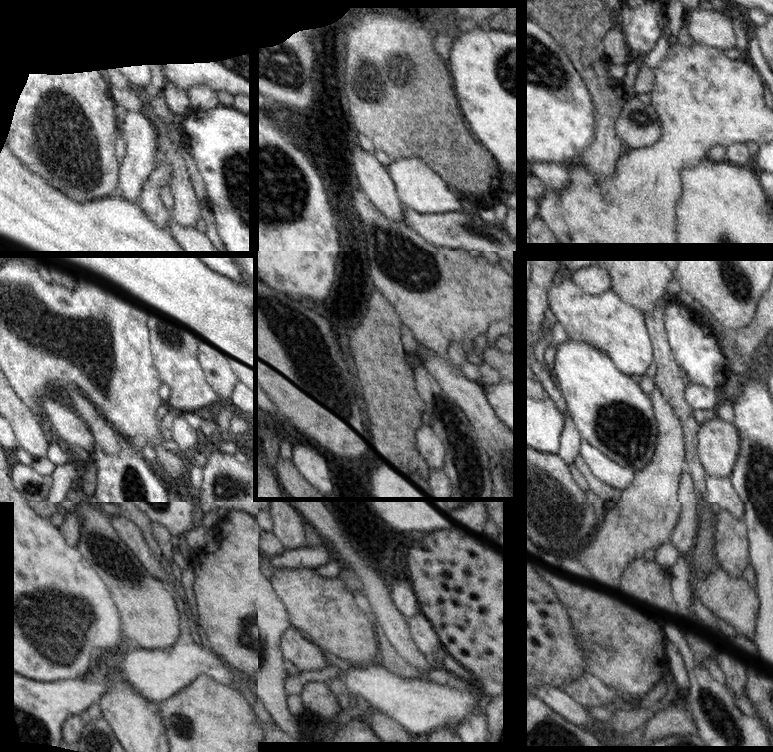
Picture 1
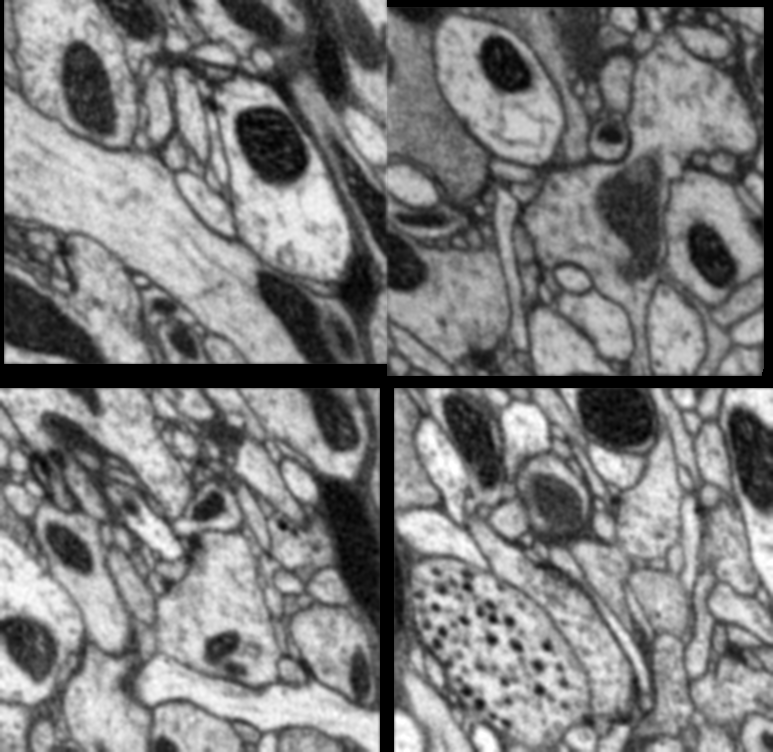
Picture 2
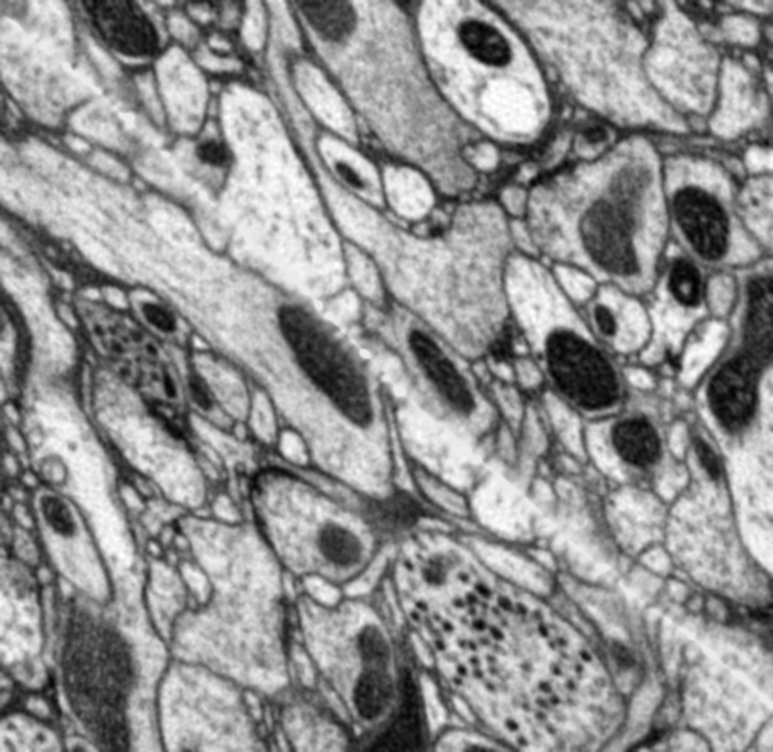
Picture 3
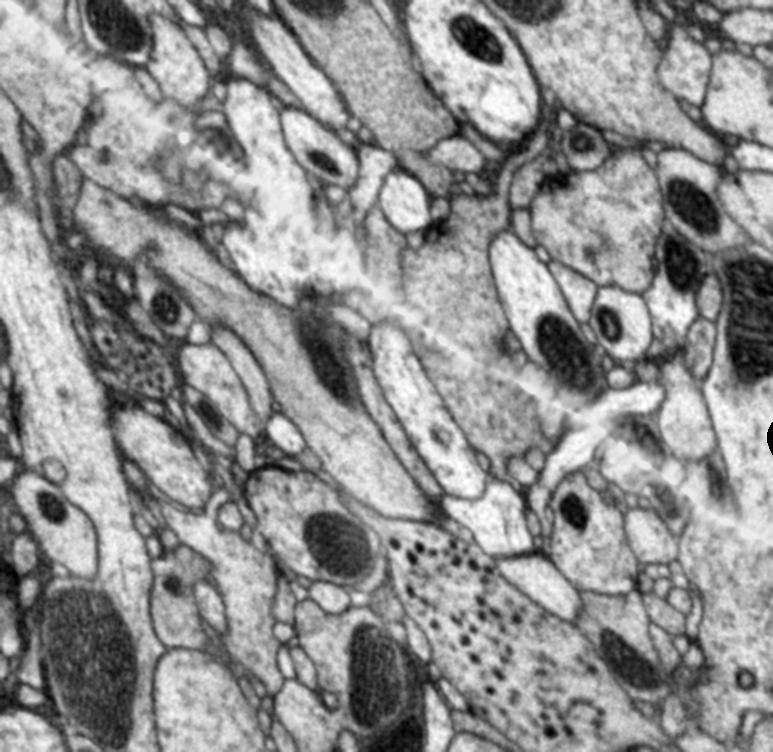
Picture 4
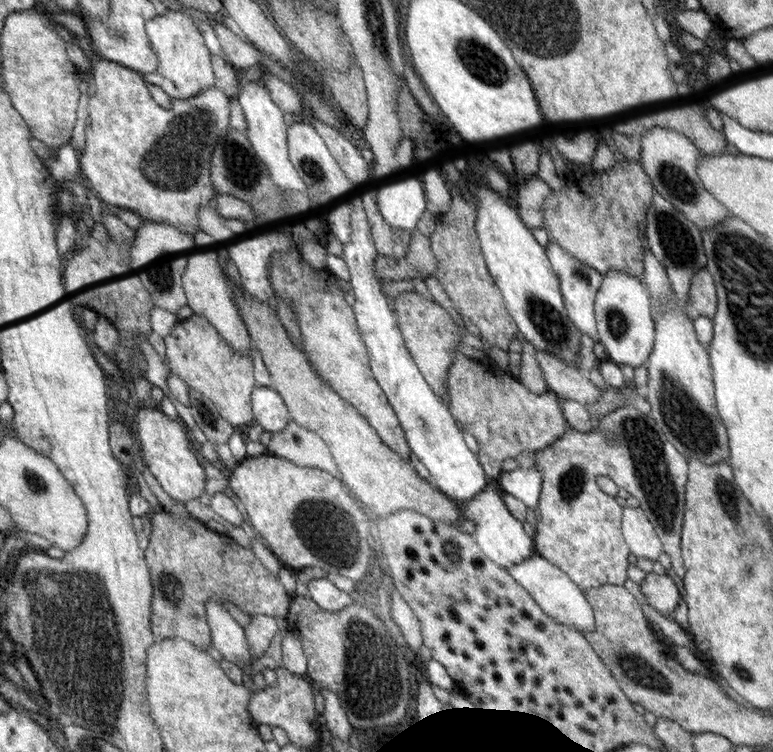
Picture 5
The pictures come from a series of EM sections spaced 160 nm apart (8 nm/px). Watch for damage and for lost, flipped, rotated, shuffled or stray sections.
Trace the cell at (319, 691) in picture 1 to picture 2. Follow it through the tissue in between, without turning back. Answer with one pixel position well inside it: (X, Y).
(296, 746)

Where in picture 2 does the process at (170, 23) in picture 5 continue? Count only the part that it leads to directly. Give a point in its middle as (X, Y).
(189, 109)

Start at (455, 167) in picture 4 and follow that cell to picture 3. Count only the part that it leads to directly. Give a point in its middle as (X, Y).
(485, 156)

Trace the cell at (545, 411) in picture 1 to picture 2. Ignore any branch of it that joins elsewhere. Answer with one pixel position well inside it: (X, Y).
(525, 427)

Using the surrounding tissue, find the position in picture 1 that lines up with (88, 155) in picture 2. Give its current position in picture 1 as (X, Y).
(63, 199)

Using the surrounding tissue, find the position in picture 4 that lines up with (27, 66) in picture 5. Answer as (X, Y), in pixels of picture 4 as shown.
(30, 61)

